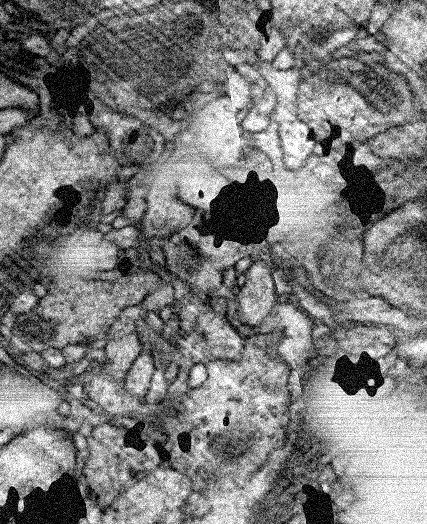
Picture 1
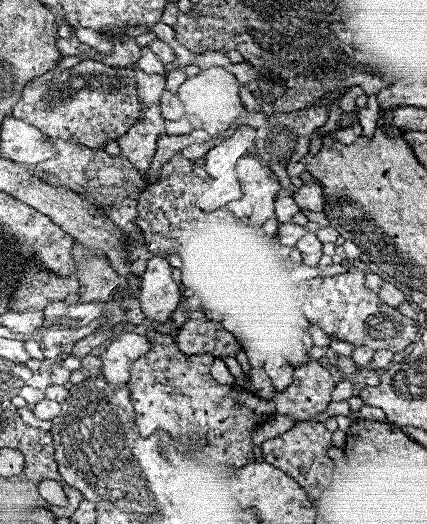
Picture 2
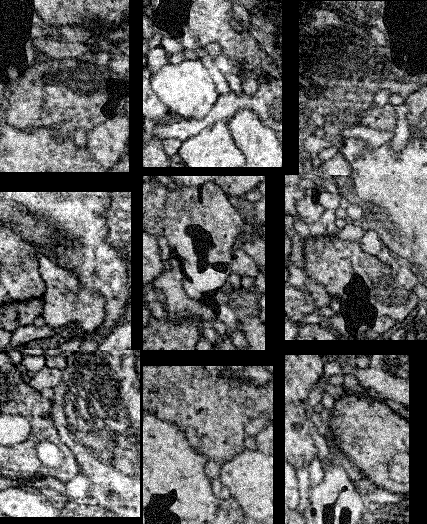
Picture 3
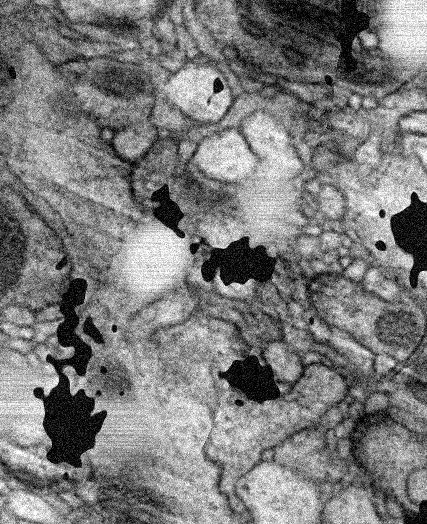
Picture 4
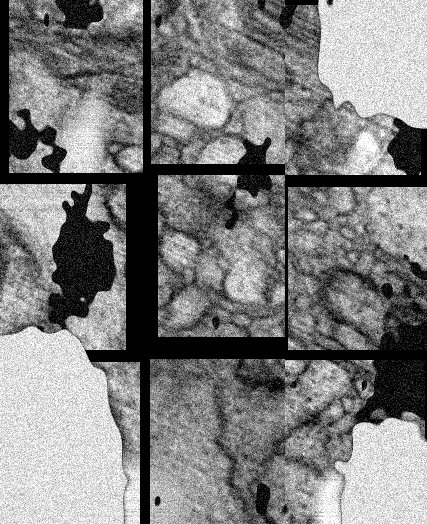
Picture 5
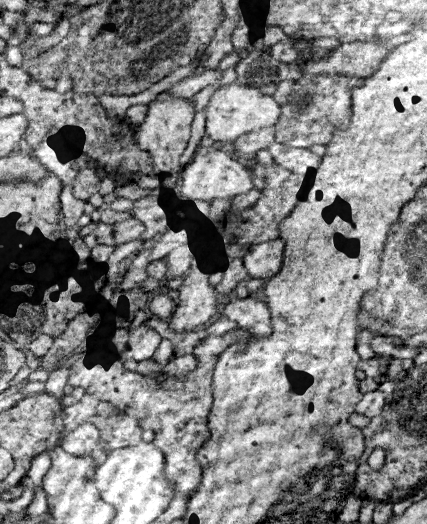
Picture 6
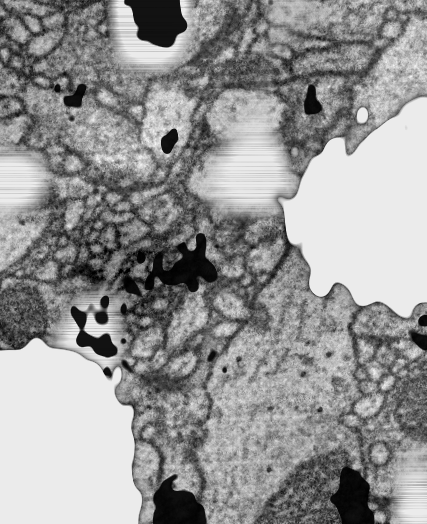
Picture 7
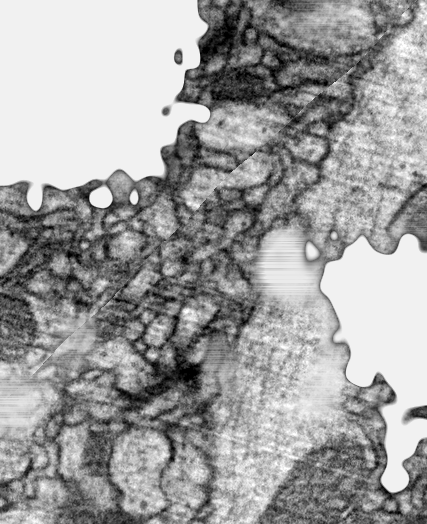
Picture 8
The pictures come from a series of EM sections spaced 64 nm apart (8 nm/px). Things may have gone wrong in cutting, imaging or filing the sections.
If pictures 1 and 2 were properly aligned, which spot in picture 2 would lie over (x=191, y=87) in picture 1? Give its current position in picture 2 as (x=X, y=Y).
(x=249, y=57)

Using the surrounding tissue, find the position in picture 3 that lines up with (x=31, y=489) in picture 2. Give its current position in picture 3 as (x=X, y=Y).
(x=31, y=456)

